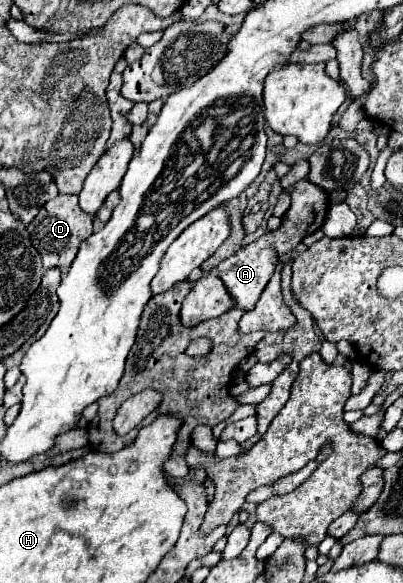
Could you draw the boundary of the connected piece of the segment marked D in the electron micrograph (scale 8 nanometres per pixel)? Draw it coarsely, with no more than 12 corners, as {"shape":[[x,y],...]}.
{"shape":[[57,195],[27,225],[43,269],[65,269],[93,217]]}

